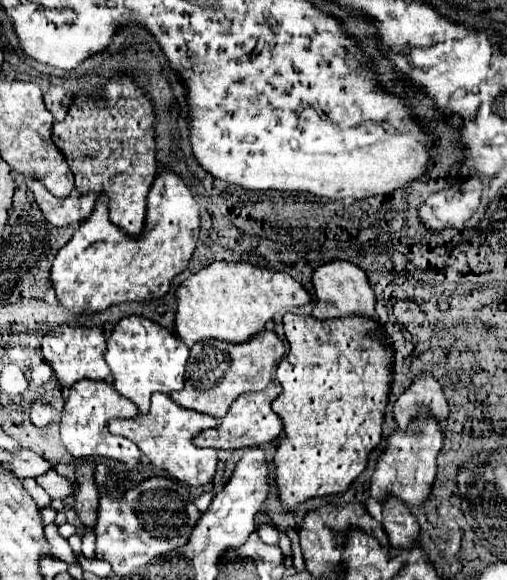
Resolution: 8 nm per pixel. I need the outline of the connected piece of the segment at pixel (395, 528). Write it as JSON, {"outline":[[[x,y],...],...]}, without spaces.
{"outline":[[[386,498],[386,502],[382,502],[382,508],[382,524],[390,544],[400,550],[412,548],[418,542],[420,526],[410,514],[408,506],[404,502],[398,502],[398,498]]]}

